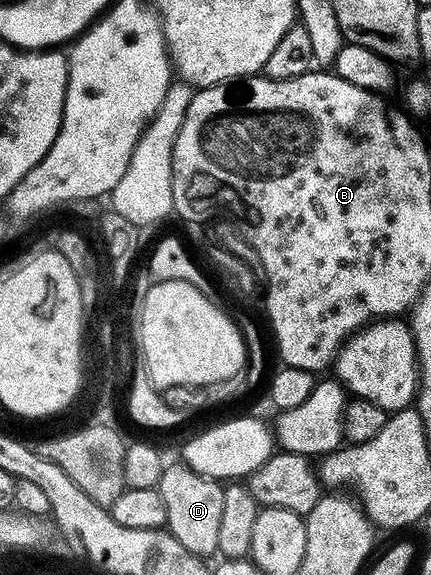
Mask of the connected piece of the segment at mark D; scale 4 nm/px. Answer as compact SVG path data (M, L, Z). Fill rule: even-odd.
M169 464L160 477L158 486L162 503L166 503L167 530L174 535L177 544L193 553L196 559L205 559L218 550L218 529L222 527L222 501L224 485L219 480L203 477L188 465Z

